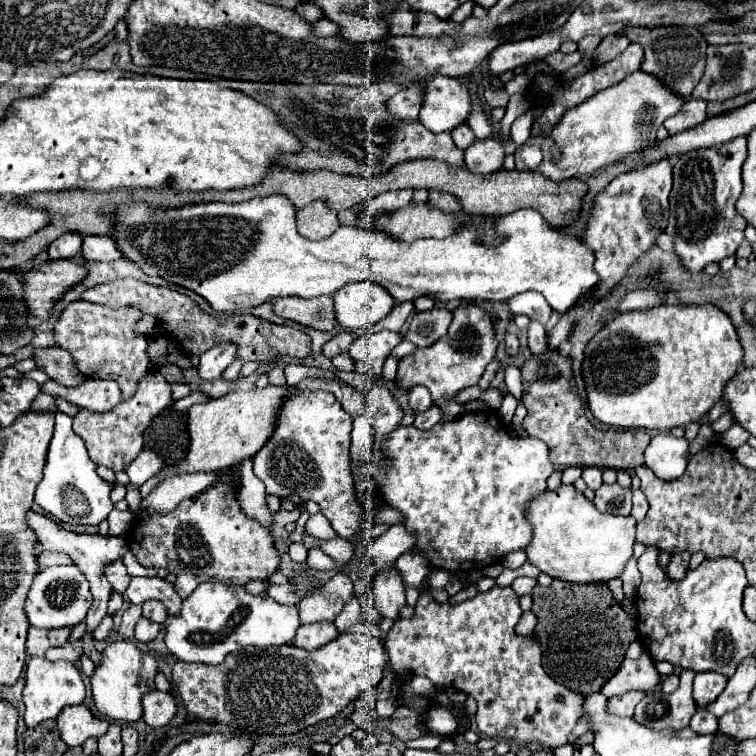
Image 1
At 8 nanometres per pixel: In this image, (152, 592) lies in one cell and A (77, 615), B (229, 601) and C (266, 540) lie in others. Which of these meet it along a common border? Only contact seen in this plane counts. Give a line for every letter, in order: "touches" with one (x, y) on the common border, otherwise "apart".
A: apart
B: touches (179, 613)
C: touches (176, 592)

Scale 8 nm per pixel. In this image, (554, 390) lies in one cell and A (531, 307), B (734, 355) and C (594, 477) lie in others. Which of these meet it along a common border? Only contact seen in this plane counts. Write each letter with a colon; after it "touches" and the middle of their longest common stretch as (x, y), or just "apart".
A: apart
B: touches (630, 428)
C: touches (592, 467)

